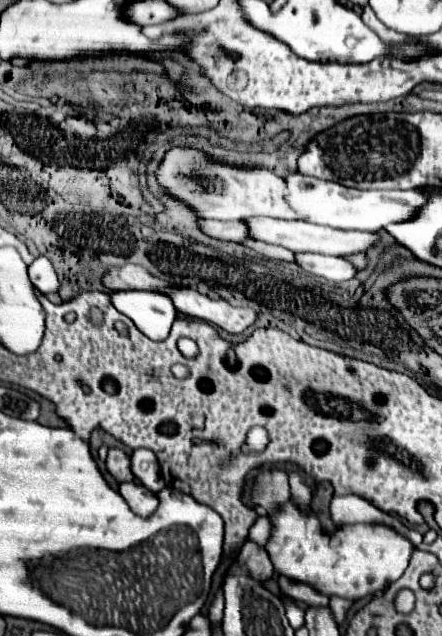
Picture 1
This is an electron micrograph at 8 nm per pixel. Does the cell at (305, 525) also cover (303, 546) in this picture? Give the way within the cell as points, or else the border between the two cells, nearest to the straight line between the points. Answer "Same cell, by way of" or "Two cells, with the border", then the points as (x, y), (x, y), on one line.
Same cell, by way of (301, 535)

